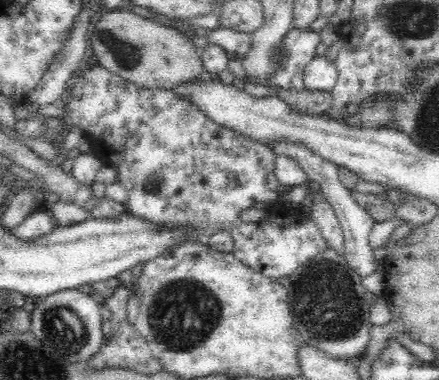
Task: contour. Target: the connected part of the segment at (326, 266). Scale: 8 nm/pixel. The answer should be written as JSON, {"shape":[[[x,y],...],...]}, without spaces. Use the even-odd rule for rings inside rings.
{"shape":[[[327,248],[306,264],[302,264],[296,272],[279,280],[279,284],[286,287],[292,323],[306,345],[323,350],[330,358],[351,360],[365,352],[371,340],[370,329],[373,325],[369,319],[370,295],[362,286],[361,280],[347,264],[345,256],[332,248]]]}

